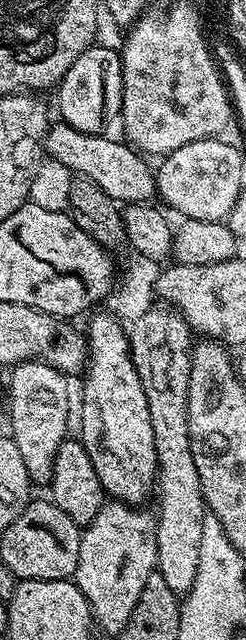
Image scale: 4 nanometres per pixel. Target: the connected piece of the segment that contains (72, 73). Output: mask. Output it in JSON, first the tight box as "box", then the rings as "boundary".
{"box":[58,43,123,134],"boundary":[[[102,43],[89,46],[59,80],[58,93],[62,124],[82,133],[106,134],[107,124],[123,112],[123,68],[118,52]]]}

